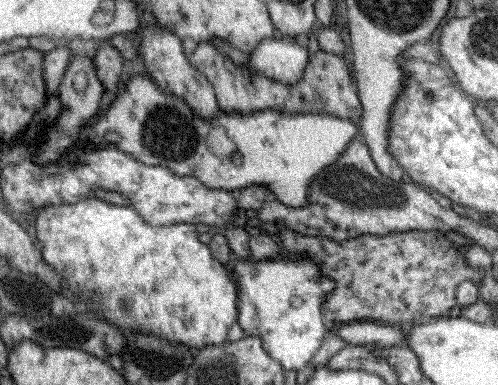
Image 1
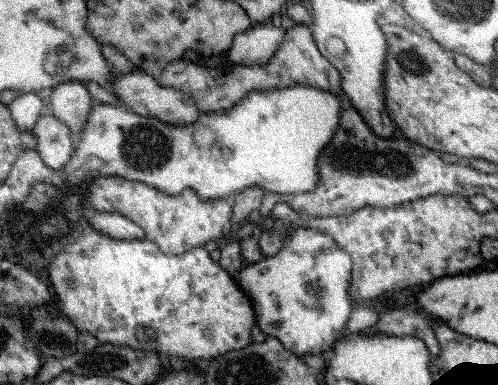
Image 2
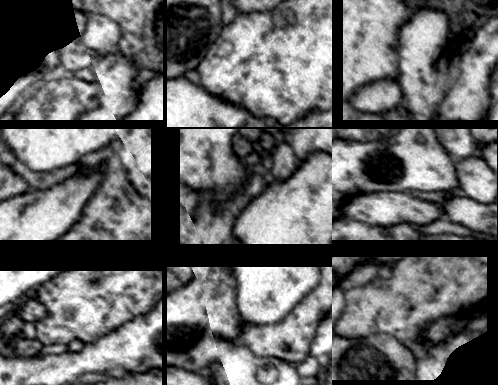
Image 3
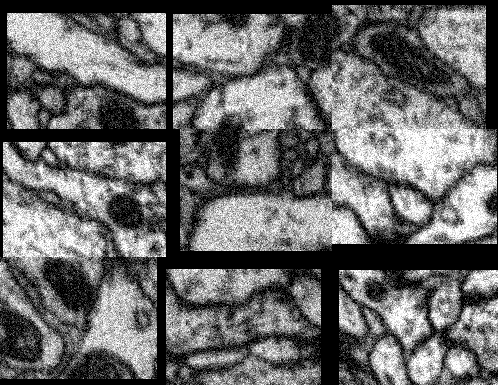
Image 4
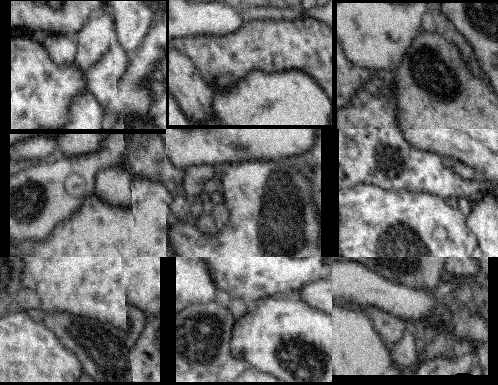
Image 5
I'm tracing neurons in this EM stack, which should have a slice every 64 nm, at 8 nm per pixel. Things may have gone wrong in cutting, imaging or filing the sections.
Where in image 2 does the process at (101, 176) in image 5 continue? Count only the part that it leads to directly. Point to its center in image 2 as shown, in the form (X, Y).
(116, 225)

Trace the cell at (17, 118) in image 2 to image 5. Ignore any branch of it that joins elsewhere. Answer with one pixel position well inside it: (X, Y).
(61, 50)

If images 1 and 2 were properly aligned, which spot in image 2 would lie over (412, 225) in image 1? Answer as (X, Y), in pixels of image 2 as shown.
(415, 189)

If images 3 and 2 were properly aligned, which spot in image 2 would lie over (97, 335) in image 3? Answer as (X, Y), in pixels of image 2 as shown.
(457, 202)

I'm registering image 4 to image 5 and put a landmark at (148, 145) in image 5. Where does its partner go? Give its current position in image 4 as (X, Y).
(370, 216)

